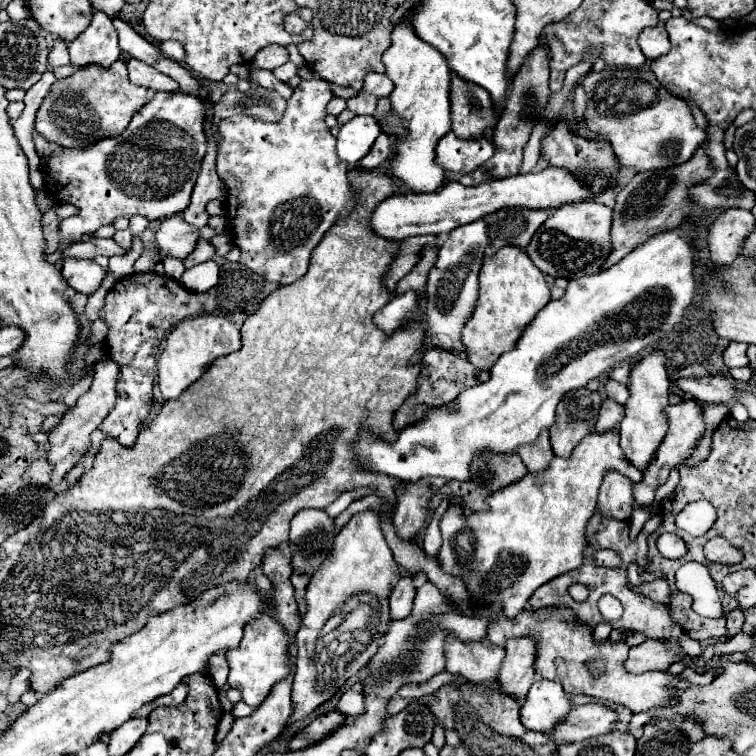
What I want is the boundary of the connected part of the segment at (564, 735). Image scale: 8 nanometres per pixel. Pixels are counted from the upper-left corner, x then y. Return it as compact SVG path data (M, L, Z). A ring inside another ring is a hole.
M600 704L572 706L568 718L564 718L548 736L556 742L582 742L592 736L608 734L618 726L616 720L616 712Z

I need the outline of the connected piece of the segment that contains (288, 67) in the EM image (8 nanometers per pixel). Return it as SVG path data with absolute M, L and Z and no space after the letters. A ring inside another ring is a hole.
M286 62L286 64L278 66L278 68L274 68L274 70L272 70L272 74L274 74L278 80L288 82L292 76L296 76L296 66L294 66L292 62Z

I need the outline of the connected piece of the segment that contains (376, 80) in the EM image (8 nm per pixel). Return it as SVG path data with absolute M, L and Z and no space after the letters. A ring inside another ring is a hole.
M368 74L366 76L366 82L364 82L364 88L362 88L362 92L368 92L368 94L372 94L372 96L376 96L376 98L384 98L384 96L390 96L390 92L392 92L392 80L388 78L388 76L384 76L384 74Z

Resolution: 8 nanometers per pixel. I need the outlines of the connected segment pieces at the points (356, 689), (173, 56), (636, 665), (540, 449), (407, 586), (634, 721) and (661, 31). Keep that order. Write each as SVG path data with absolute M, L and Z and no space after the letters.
M356 682L348 692L342 694L338 710L346 716L360 716L364 714L364 688L362 682Z
M168 40L168 42L160 42L158 44L160 52L170 58L170 60L176 60L176 62L182 62L184 60L184 48L180 42L174 42L174 40Z
M644 640L642 644L630 648L630 658L626 660L626 670L640 674L648 670L666 672L674 662L680 662L684 656L682 648L672 648L668 642Z
M540 432L540 440L536 440L536 444L528 444L524 448L520 448L520 458L526 464L528 472L540 472L548 466L548 462L554 458L550 440L548 440L548 432Z
M404 576L400 578L400 582L394 586L394 590L390 592L390 618L392 620L402 620L404 616L408 616L408 612L412 610L412 600L414 600L414 586L412 586L412 578Z
M639 713L632 716L629 723L629 732L633 734L633 736L638 739L643 734L643 726L649 724L652 718L648 713Z
M662 24L654 26L654 28L644 28L644 32L640 32L640 36L638 36L638 44L648 60L664 56L670 50L668 32Z

